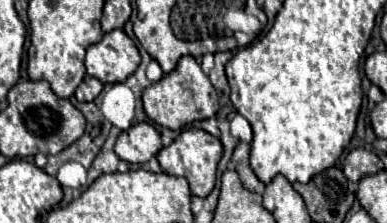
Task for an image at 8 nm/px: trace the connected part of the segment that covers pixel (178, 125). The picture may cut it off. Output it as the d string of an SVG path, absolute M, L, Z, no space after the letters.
M183 56L173 72L165 74L157 84L151 84L143 90L143 110L155 124L161 124L169 130L181 130L191 122L211 118L219 112L217 90L209 82L209 76L195 62L195 58Z

